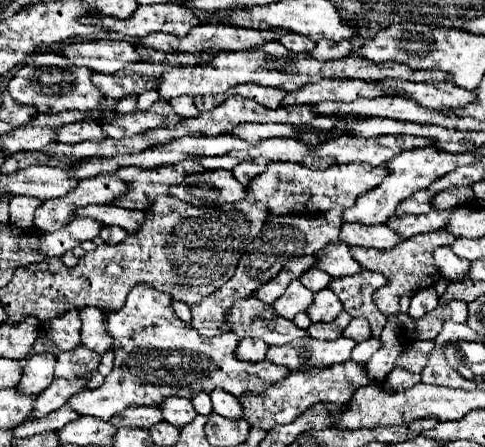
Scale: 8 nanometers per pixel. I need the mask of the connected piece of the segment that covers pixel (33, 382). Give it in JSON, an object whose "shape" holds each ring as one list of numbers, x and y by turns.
{"shape":[[37,353,31,355,25,361,23,377,21,377,21,383,17,385,17,389,21,389,23,393,29,393,29,395,37,395,43,389,47,389,49,383,53,381,55,363,57,363,55,355,37,355]]}

